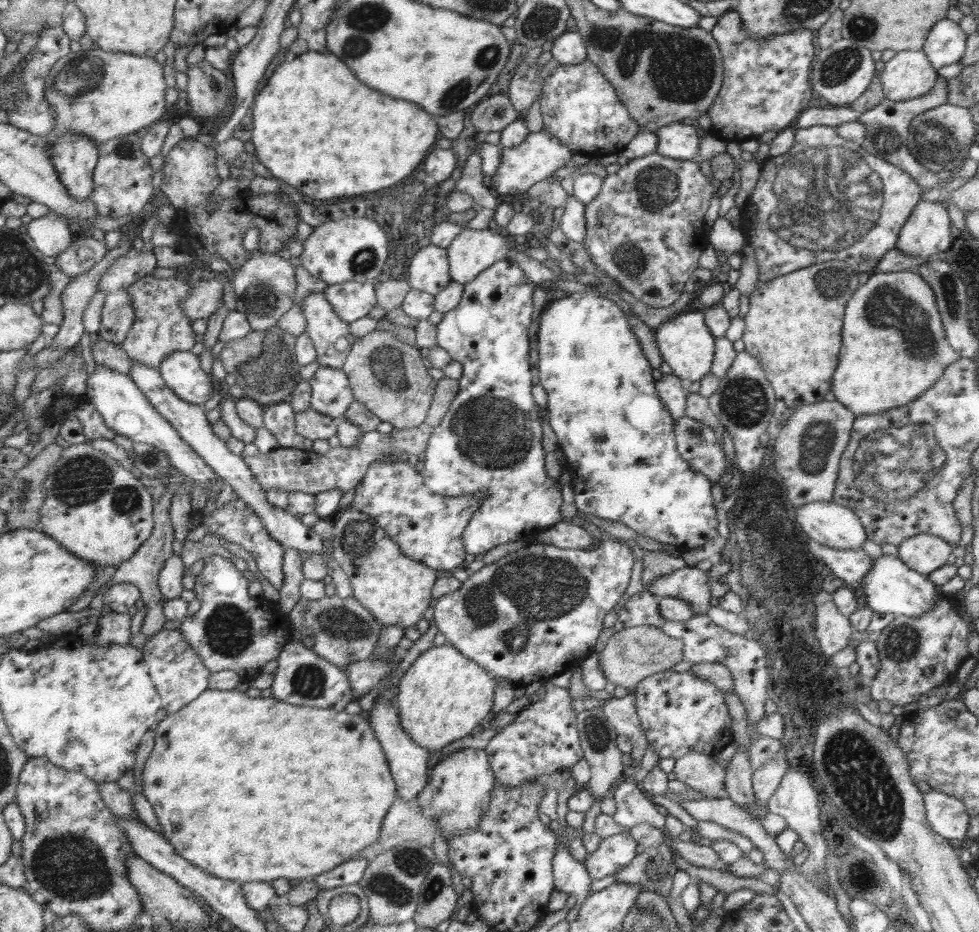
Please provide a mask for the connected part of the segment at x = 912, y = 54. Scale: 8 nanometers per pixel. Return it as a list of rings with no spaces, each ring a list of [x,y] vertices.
[[[904,49],[885,62],[880,75],[882,92],[894,102],[912,100],[925,95],[938,76],[923,50]]]

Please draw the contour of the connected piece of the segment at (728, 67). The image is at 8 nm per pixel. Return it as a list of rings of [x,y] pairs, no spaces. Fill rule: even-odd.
[[[729,9],[718,20],[712,28],[712,36],[718,42],[722,64],[724,67],[724,82],[718,90],[716,100],[712,102],[708,116],[712,121],[711,128],[707,133],[722,141],[742,143],[750,138],[756,139],[764,132],[775,131],[778,133],[784,129],[791,128],[801,111],[808,109],[810,98],[812,98],[812,87],[810,86],[810,69],[818,52],[818,46],[814,44],[815,31],[808,28],[796,28],[786,33],[776,33],[772,37],[748,37],[740,13]]]

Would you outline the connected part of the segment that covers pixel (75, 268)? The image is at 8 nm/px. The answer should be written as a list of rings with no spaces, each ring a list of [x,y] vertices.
[[[93,237],[75,238],[64,252],[56,256],[54,268],[73,278],[98,264],[106,253],[108,248],[104,240],[95,240]]]

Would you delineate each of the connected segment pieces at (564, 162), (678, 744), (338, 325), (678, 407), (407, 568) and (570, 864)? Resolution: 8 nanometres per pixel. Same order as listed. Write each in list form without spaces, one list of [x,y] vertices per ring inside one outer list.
[[[548,131],[529,132],[525,138],[526,141],[515,148],[502,149],[500,167],[494,177],[487,179],[490,190],[500,198],[527,192],[534,184],[549,179],[560,168],[571,165],[572,157],[576,154]]]
[[[666,670],[643,678],[632,692],[646,740],[660,759],[680,759],[690,752],[714,756],[734,741],[725,694],[704,677]]]
[[[310,292],[301,299],[302,312],[306,318],[306,332],[316,349],[316,360],[322,366],[341,369],[348,353],[352,350],[352,344],[356,337],[350,333],[349,323],[340,319],[334,311],[332,303],[326,299],[325,292]]]
[[[674,373],[662,375],[655,380],[657,395],[671,418],[676,421],[685,415],[687,407],[687,388],[686,383]]]
[[[352,507],[344,508],[340,518],[332,525],[332,558],[335,564],[339,564],[350,579],[353,597],[366,607],[370,613],[382,624],[383,627],[394,624],[401,628],[414,627],[417,622],[423,620],[426,608],[432,606],[432,587],[438,578],[437,570],[422,564],[420,561],[412,560],[402,551],[400,545],[386,535],[384,527],[376,523],[376,519],[370,515],[360,512]]]
[[[562,831],[556,834],[558,846],[556,856],[552,858],[552,876],[556,890],[576,897],[577,906],[580,908],[590,896],[592,877],[583,863],[572,858],[569,849],[562,844]]]

